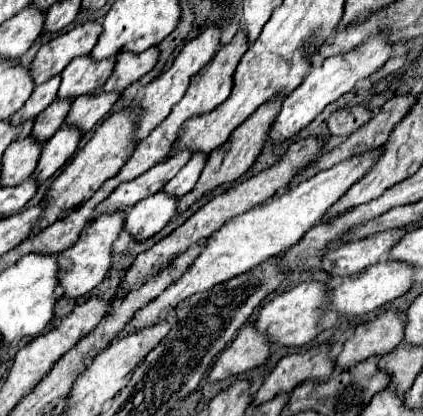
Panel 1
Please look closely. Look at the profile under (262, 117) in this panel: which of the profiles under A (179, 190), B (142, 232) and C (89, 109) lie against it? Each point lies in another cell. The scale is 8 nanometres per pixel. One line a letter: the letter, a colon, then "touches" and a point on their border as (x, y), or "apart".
A: touches (198, 177)
B: touches (177, 206)
C: apart

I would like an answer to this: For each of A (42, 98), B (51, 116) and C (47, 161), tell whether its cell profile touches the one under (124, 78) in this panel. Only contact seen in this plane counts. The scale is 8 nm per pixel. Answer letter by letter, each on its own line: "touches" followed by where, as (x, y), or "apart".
A: apart
B: apart
C: apart

